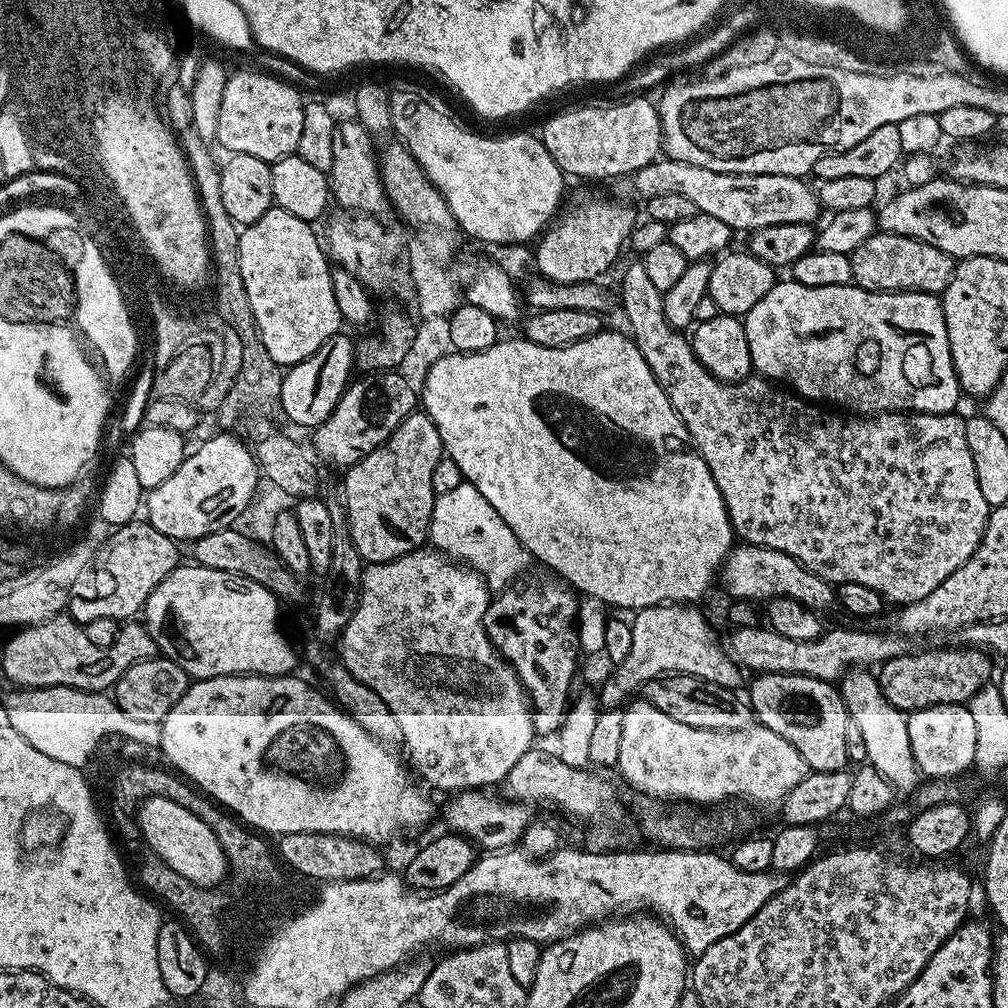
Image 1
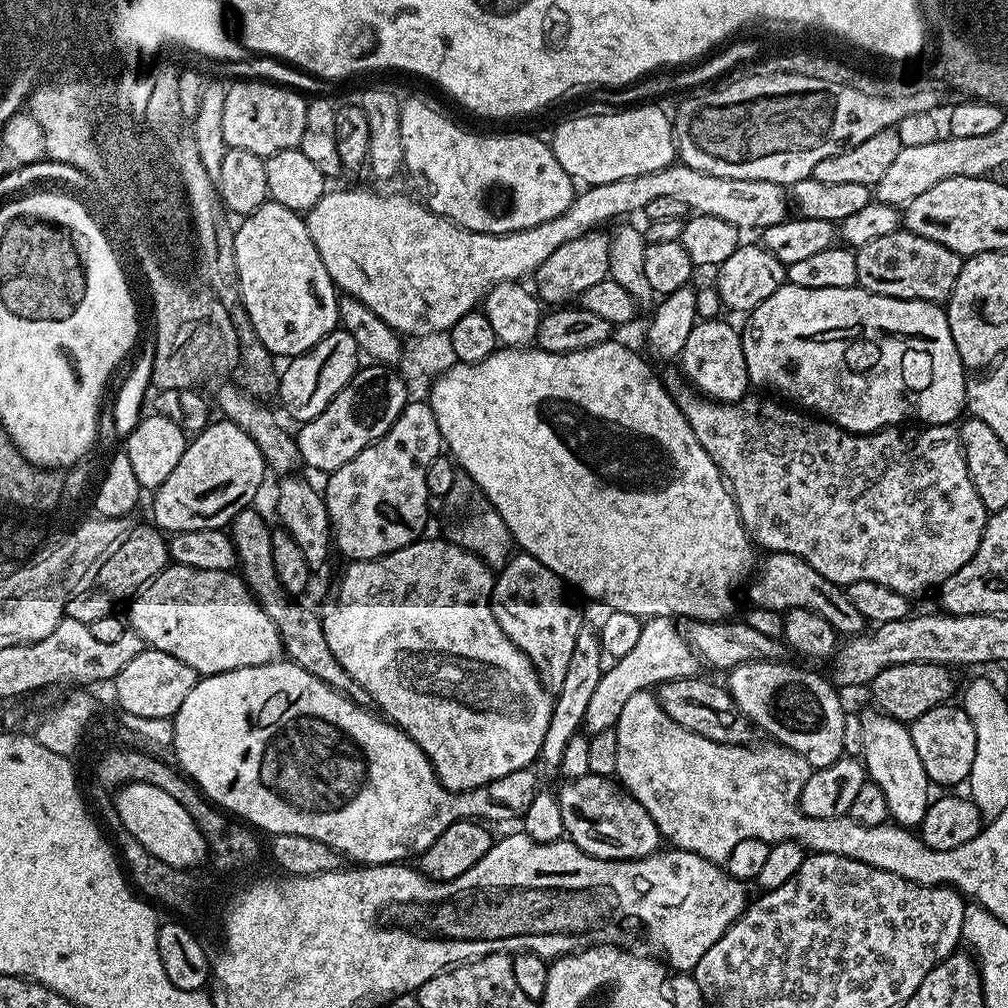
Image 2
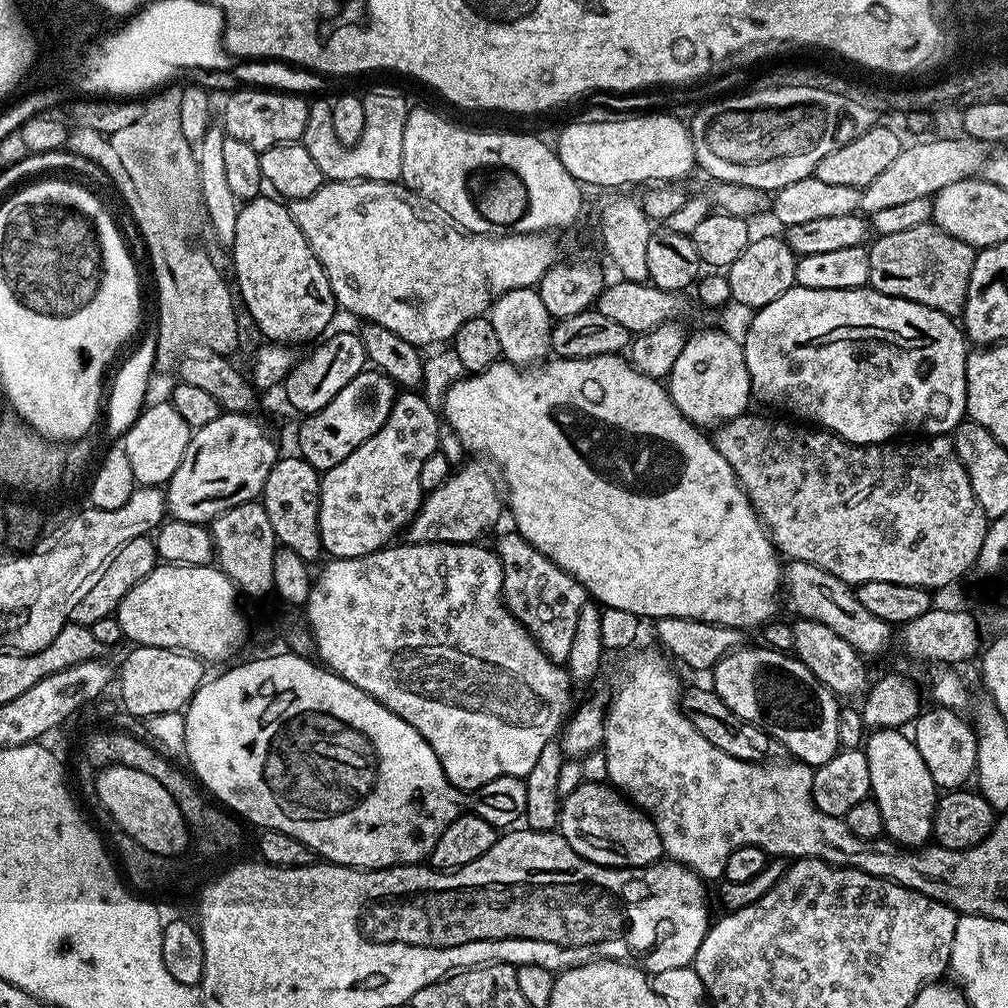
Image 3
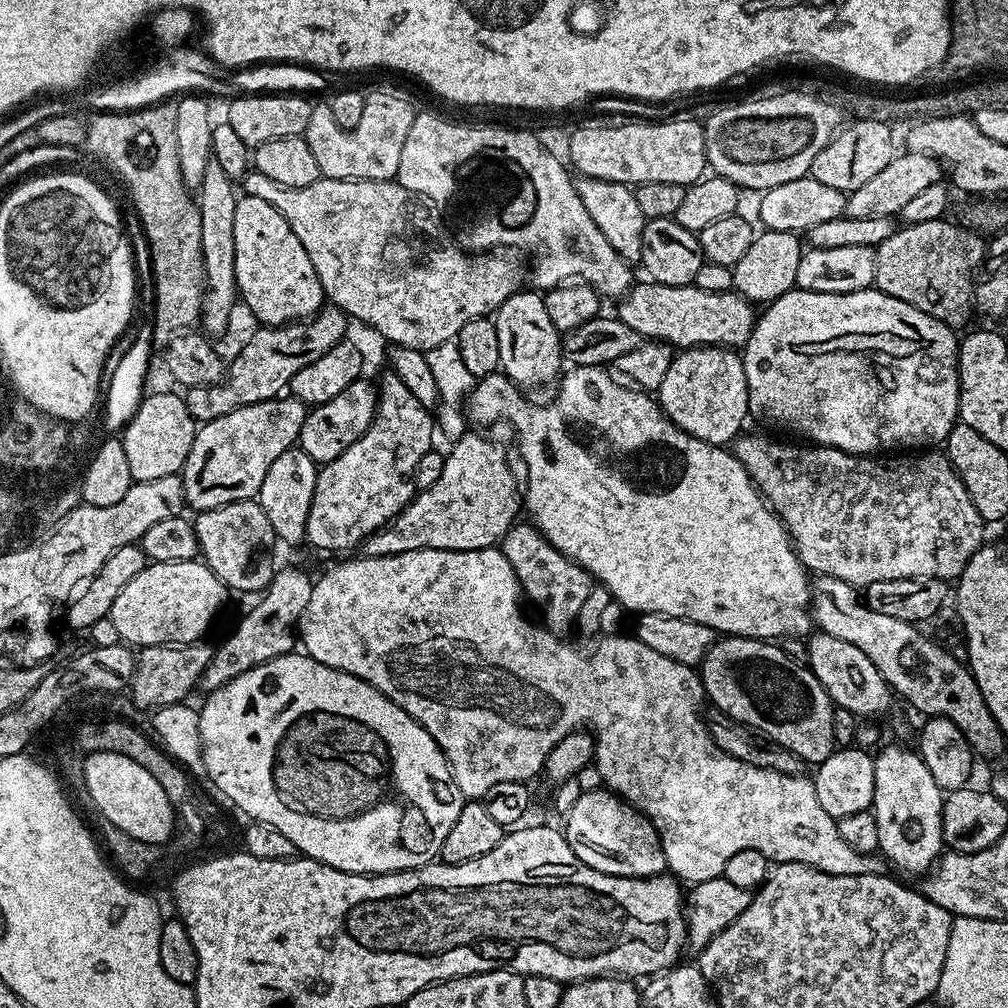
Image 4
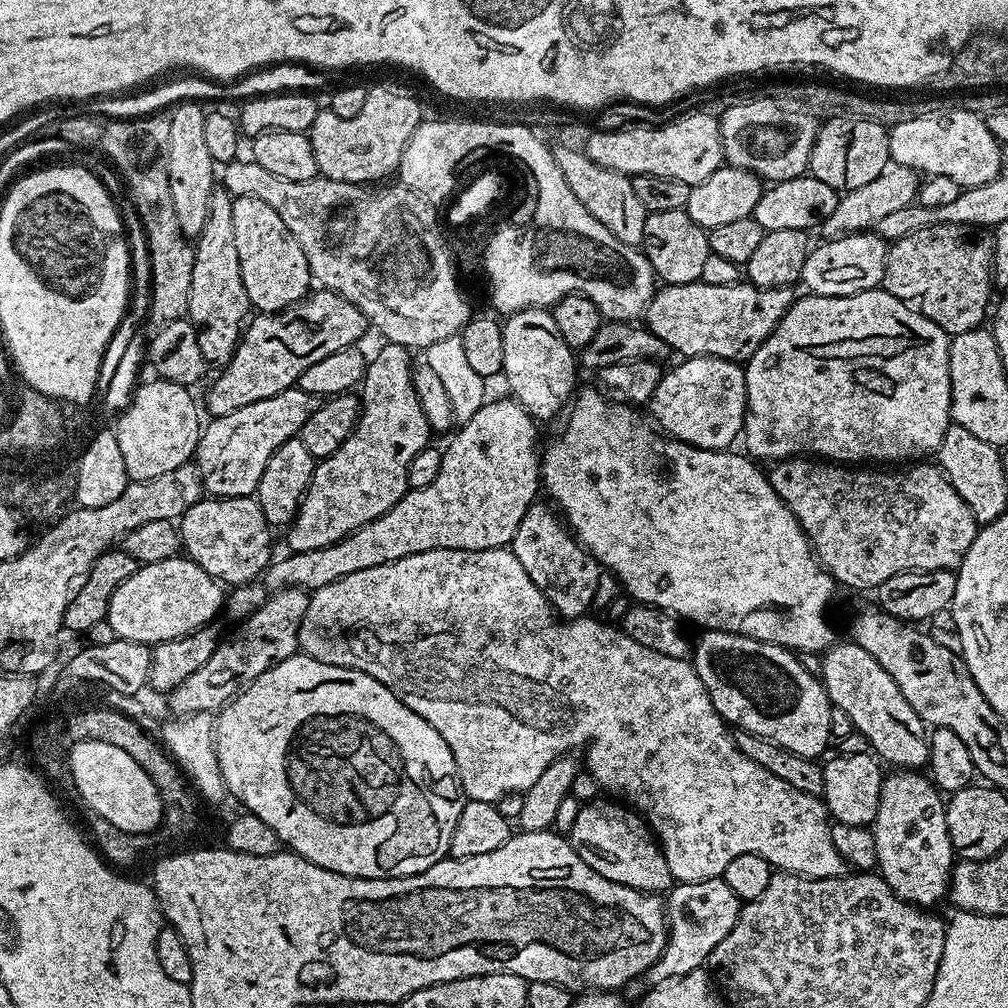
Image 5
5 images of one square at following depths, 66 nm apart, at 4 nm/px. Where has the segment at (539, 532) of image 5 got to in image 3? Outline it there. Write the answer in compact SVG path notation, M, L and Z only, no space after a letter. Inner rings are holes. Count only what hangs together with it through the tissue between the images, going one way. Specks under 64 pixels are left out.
M515 530L498 537L494 551L502 562L503 598L509 614L536 639L540 649L551 660L564 662L573 643L579 611L590 600L582 582L550 562L542 550L530 546L530 542L526 542L526 538L522 538Z

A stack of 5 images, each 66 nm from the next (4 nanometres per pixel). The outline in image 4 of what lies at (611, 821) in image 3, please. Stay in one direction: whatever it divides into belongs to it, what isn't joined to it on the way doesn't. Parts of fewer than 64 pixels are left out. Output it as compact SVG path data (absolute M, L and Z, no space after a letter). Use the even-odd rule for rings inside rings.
M605 787L581 792L565 820L568 821L562 824L562 831L568 843L578 846L580 860L586 866L594 866L602 874L642 878L659 876L668 867L656 827L635 806Z

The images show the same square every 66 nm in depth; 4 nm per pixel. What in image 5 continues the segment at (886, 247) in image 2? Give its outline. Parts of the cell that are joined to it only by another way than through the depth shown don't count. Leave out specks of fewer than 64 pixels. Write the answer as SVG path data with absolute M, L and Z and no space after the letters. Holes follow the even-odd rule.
M935 224L914 230L914 234L906 234L906 238L898 238L888 244L882 287L885 292L901 300L907 308L913 308L915 312L930 318L930 322L942 326L949 337L966 334L966 330L974 330L985 323L984 315L987 312L989 315L993 303L993 241L987 231L977 230L970 224Z

